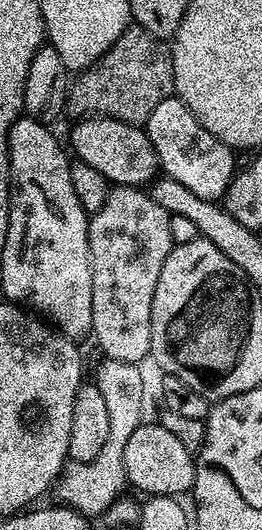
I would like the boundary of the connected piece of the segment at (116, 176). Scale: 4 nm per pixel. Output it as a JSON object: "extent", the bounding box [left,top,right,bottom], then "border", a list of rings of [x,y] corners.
{"extent":[67,117,161,187],"border":[[[86,117],[75,122],[67,144],[76,152],[75,160],[86,167],[94,167],[113,186],[144,187],[156,180],[161,172],[160,160],[141,126],[122,123],[109,117]]]}

